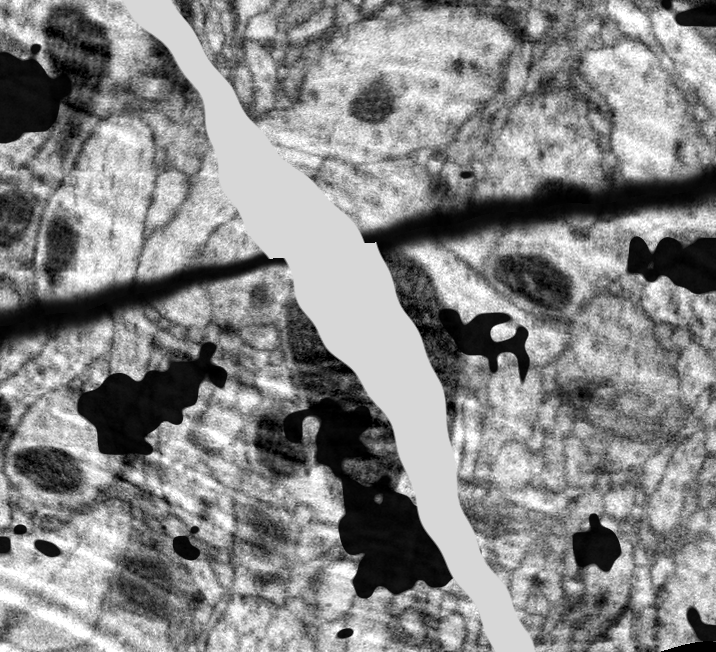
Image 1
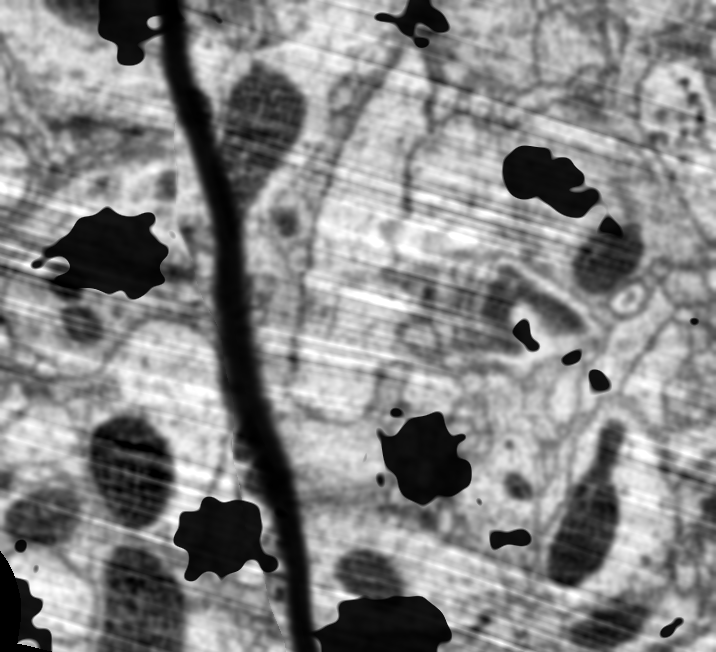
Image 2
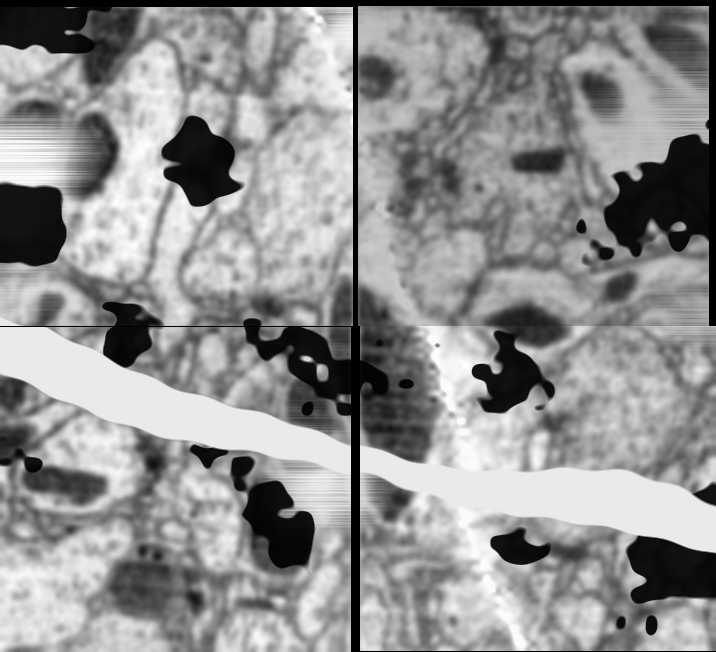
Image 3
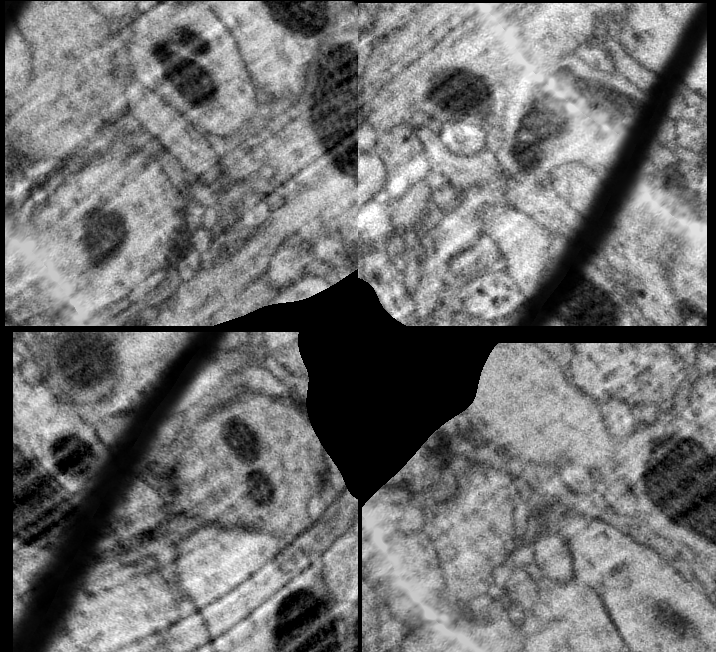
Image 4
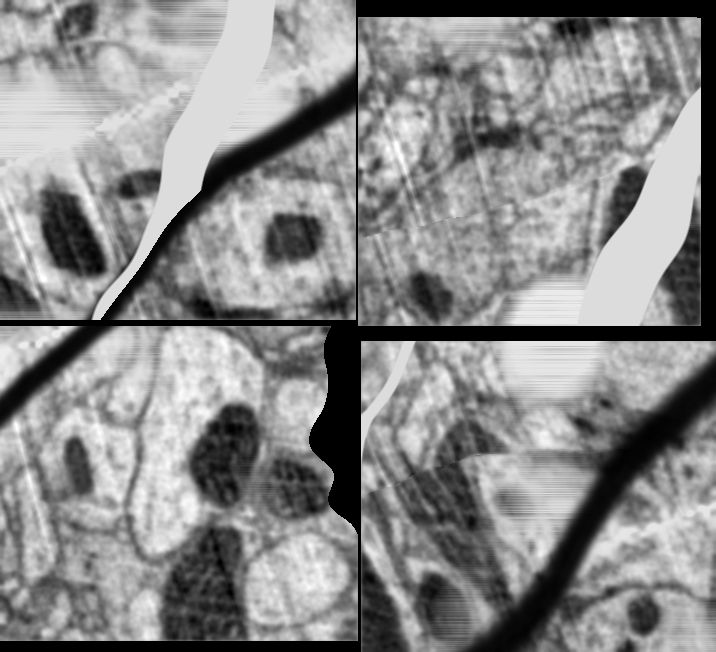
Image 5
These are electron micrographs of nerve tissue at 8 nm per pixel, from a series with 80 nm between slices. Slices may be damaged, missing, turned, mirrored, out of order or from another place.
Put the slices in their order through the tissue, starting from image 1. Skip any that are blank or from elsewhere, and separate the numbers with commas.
1, 3, 5, 4, 2

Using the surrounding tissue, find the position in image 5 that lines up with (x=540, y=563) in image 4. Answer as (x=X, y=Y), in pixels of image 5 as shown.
(x=622, y=126)

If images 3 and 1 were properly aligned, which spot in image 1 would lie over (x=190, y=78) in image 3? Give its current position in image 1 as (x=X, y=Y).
(x=161, y=158)

